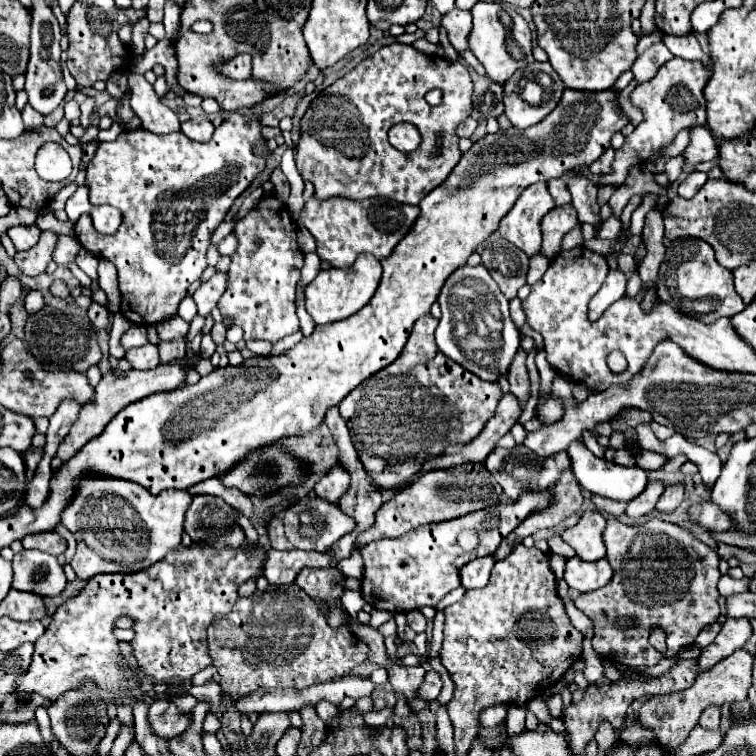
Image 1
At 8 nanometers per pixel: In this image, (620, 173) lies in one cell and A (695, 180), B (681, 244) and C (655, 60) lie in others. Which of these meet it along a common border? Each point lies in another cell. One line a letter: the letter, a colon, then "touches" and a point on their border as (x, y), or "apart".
A: apart
B: apart
C: touches (657, 71)

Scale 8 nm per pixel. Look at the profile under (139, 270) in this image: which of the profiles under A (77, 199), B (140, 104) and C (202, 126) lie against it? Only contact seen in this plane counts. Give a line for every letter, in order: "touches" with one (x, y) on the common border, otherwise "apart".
A: touches (88, 194)
B: touches (160, 131)
C: touches (195, 140)

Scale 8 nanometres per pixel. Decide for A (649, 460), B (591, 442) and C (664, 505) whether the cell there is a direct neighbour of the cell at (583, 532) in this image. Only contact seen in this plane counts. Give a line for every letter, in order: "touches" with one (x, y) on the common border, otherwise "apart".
A: apart
B: apart
C: apart

